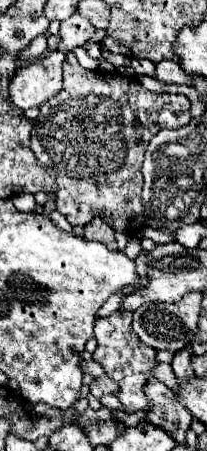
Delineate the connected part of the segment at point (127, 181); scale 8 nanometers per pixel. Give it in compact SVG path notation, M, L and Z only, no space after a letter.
M69 53L63 63L63 91L43 103L39 119L31 131L31 149L39 163L47 169L47 173L57 181L55 191L55 205L65 219L77 227L89 223L93 217L105 219L117 233L125 233L129 237L137 235L149 225L145 217L141 189L143 189L143 175L141 163L149 139L159 133L161 129L181 129L185 127L189 117L191 103L185 95L171 95L171 93L151 93L147 91L135 77L123 75L105 75L97 71L83 69L75 55Z

